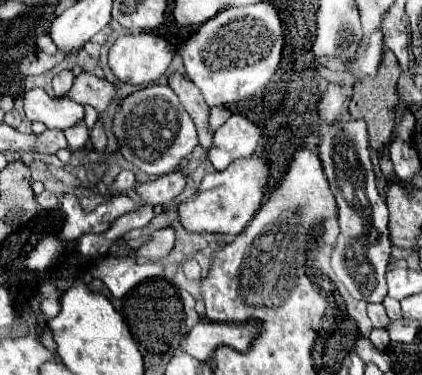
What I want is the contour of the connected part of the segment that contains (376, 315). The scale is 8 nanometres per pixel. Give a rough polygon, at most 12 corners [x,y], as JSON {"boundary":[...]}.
{"boundary":[[370,303],[367,313],[374,328],[385,328],[390,319],[381,303]]}

